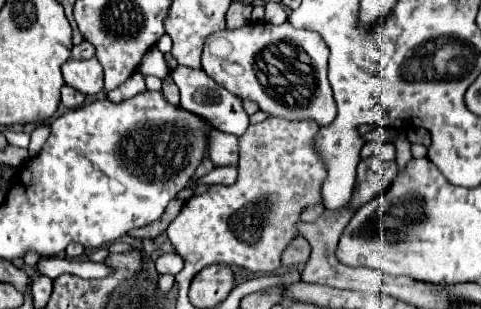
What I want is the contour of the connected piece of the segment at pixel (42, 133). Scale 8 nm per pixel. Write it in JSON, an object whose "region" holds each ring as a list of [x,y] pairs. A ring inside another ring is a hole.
{"region":[[[39,124],[31,132],[31,144],[29,144],[29,156],[37,156],[37,152],[43,148],[45,140],[49,136],[49,124]]]}

